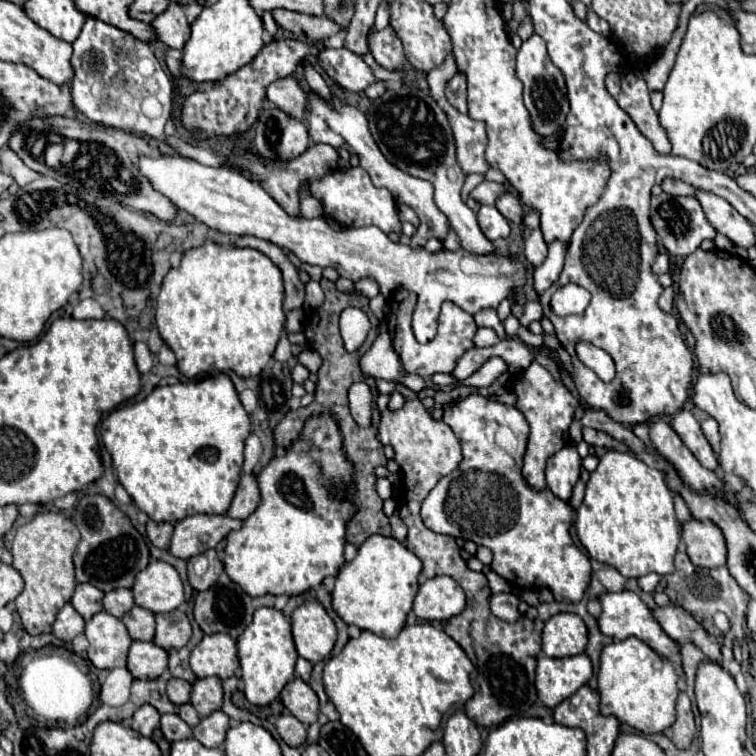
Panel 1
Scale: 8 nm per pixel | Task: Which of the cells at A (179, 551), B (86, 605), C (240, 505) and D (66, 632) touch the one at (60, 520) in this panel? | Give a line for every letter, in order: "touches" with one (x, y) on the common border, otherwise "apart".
A: apart
B: touches (73, 592)
C: apart
D: touches (56, 616)

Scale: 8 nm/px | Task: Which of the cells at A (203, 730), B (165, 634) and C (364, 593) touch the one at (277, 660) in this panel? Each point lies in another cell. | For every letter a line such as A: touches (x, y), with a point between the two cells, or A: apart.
A: apart
B: apart
C: apart

